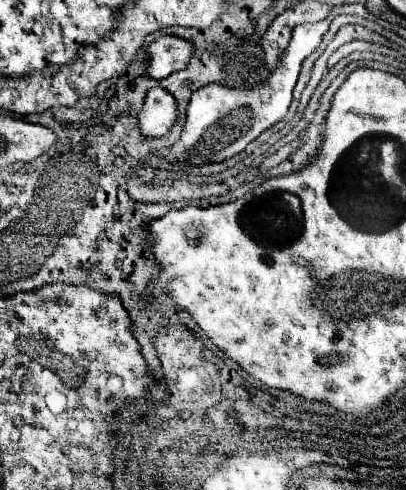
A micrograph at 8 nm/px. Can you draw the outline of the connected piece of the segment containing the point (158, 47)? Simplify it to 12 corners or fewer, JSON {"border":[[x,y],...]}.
{"border":[[172,35],[148,47],[146,77],[170,77],[188,65],[194,45]]}

